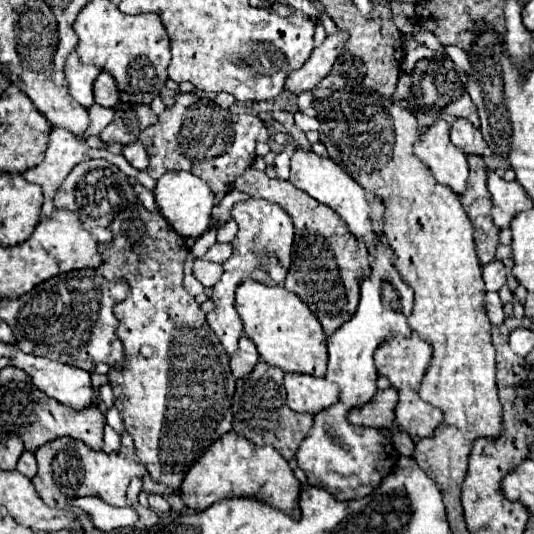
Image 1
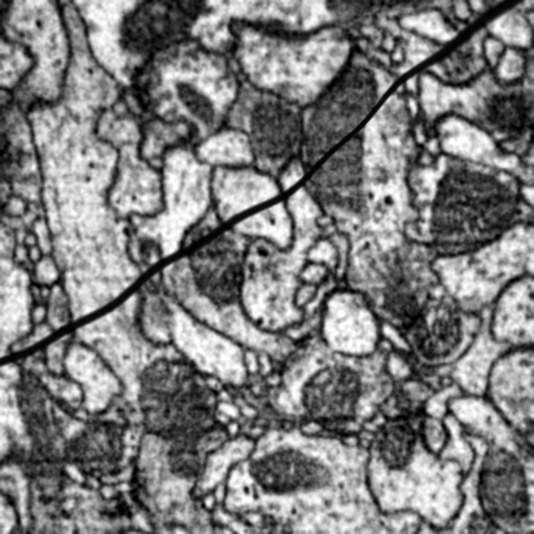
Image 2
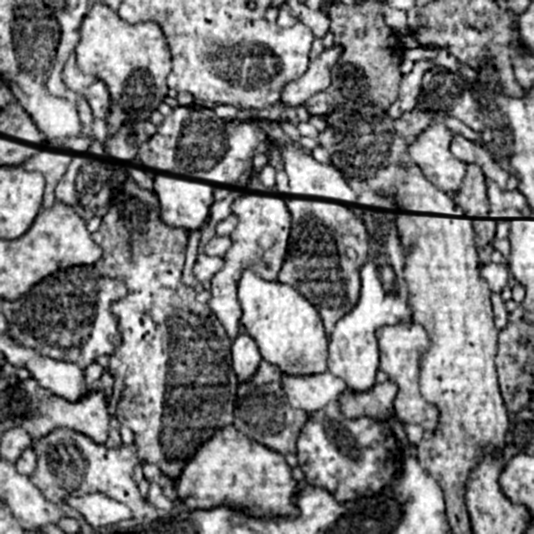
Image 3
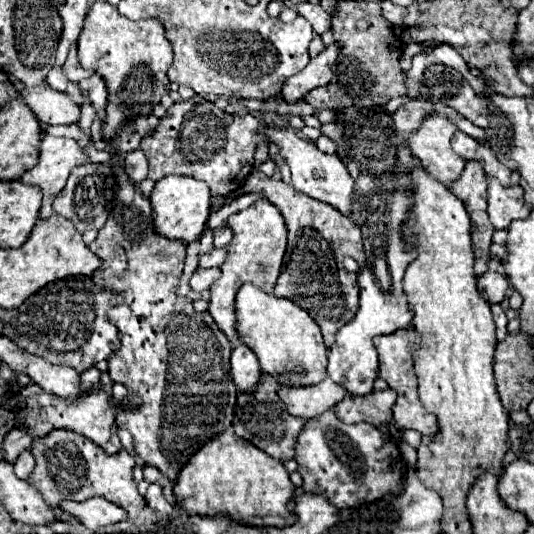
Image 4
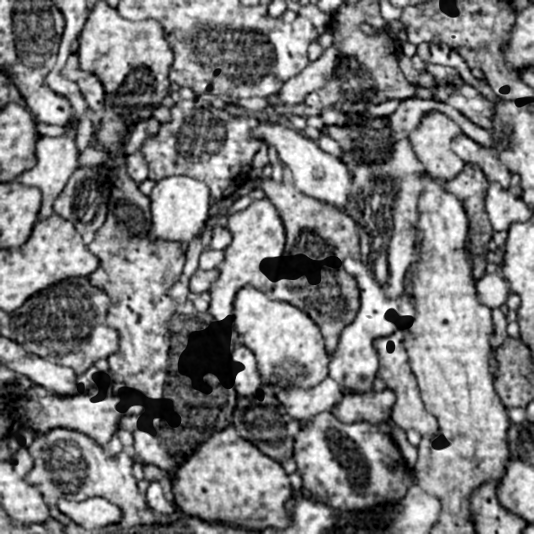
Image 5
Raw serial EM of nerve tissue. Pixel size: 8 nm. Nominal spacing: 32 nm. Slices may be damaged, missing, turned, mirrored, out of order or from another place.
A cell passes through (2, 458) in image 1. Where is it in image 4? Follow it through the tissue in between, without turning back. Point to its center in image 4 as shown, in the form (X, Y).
(17, 441)

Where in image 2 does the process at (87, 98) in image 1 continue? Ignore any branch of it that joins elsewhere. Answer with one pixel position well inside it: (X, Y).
(458, 448)

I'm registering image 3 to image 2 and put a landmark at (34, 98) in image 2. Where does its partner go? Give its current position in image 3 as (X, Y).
(500, 444)

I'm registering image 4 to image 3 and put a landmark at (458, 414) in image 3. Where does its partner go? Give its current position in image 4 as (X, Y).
(457, 420)

